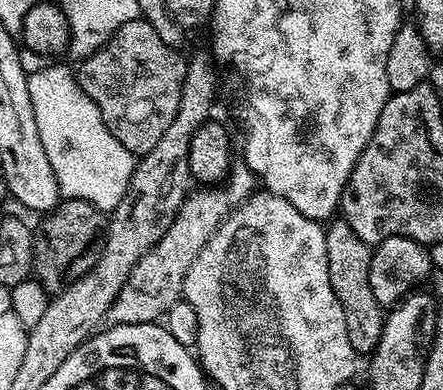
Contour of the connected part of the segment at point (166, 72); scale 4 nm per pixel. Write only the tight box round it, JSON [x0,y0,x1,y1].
[77,21,187,154]

